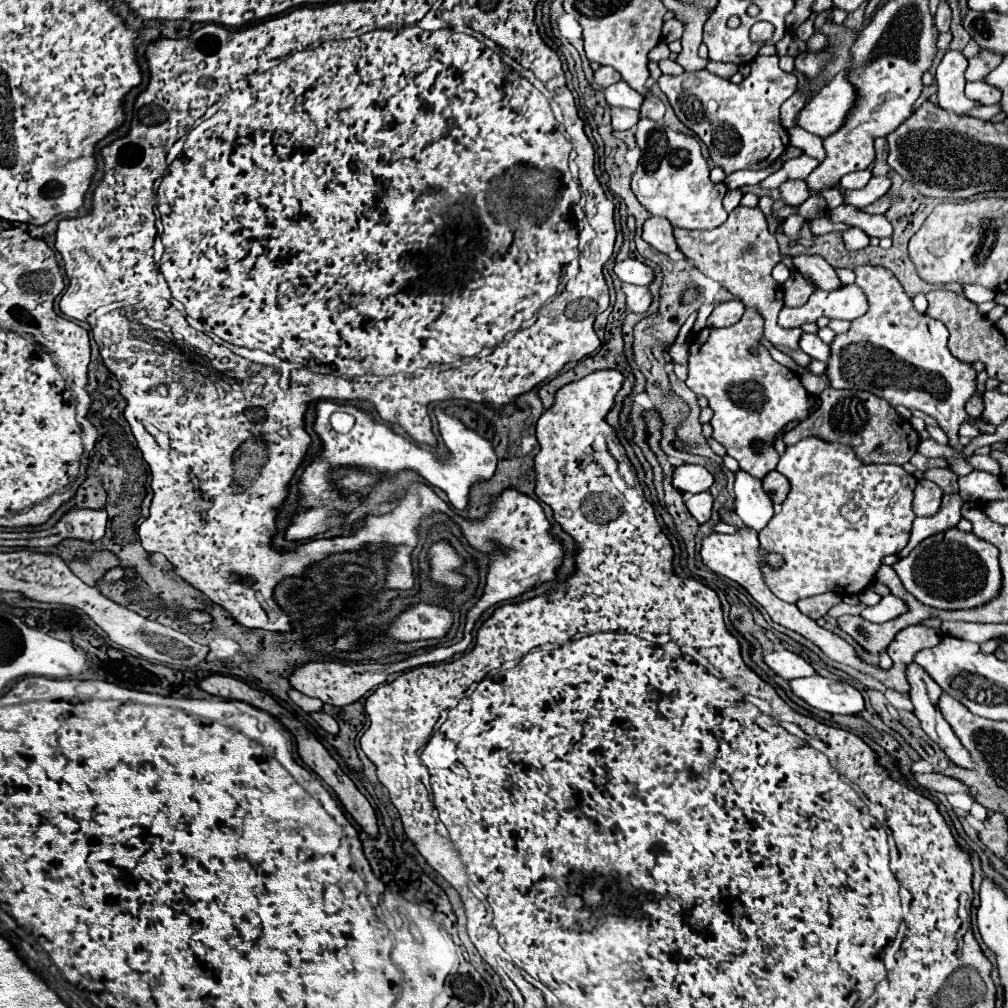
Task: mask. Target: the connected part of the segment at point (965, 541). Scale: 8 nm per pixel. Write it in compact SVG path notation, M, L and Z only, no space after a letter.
M948 528L930 538L924 538L906 558L894 564L906 590L916 596L922 604L944 610L974 608L992 600L1000 590L1000 566L998 550L974 536L974 532L962 532L958 528Z

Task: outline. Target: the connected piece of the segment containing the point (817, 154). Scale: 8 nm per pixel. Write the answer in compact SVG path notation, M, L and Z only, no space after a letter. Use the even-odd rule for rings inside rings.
M800 126L790 128L788 134L790 134L790 144L798 146L806 156L812 156L812 158L816 158L820 162L826 158L826 152L824 152L824 146L822 146L822 138L806 132Z

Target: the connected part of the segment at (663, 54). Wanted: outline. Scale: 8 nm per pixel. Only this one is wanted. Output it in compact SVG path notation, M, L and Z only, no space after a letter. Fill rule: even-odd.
M660 42L649 52L648 58L652 61L659 62L661 60L669 58L670 53L671 52L667 44L664 42Z

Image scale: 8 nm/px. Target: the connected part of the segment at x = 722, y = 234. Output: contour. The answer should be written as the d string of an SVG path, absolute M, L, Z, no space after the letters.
M736 206L728 214L728 220L722 226L714 230L676 228L674 238L678 248L684 252L684 256L690 258L702 274L720 282L720 286L724 286L746 308L758 310L758 314L764 318L764 338L772 346L786 346L790 350L800 350L798 340L802 336L802 330L798 328L784 330L776 322L778 312L784 306L784 298L782 298L782 288L772 280L770 272L780 262L780 252L774 234L768 232L768 224L760 208Z

